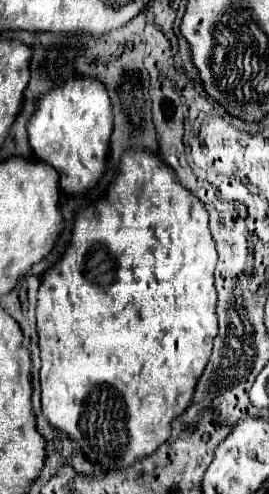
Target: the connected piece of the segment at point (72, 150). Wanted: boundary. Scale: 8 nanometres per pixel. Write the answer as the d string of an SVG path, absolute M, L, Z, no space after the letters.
M78 77L64 87L46 93L28 121L34 157L54 165L66 195L84 195L98 185L106 171L106 155L112 135L112 105L106 87L98 79Z

